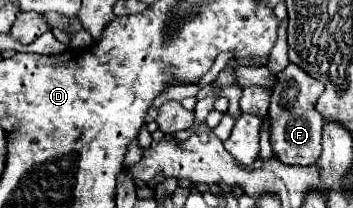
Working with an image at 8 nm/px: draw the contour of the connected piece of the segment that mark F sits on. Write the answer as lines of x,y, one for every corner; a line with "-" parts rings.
292,63
278,75
278,85
272,89
272,101
268,109
270,143
278,161
286,165
312,165
320,157
324,119
316,111
316,101
322,91
324,85
318,79
306,75
300,67

